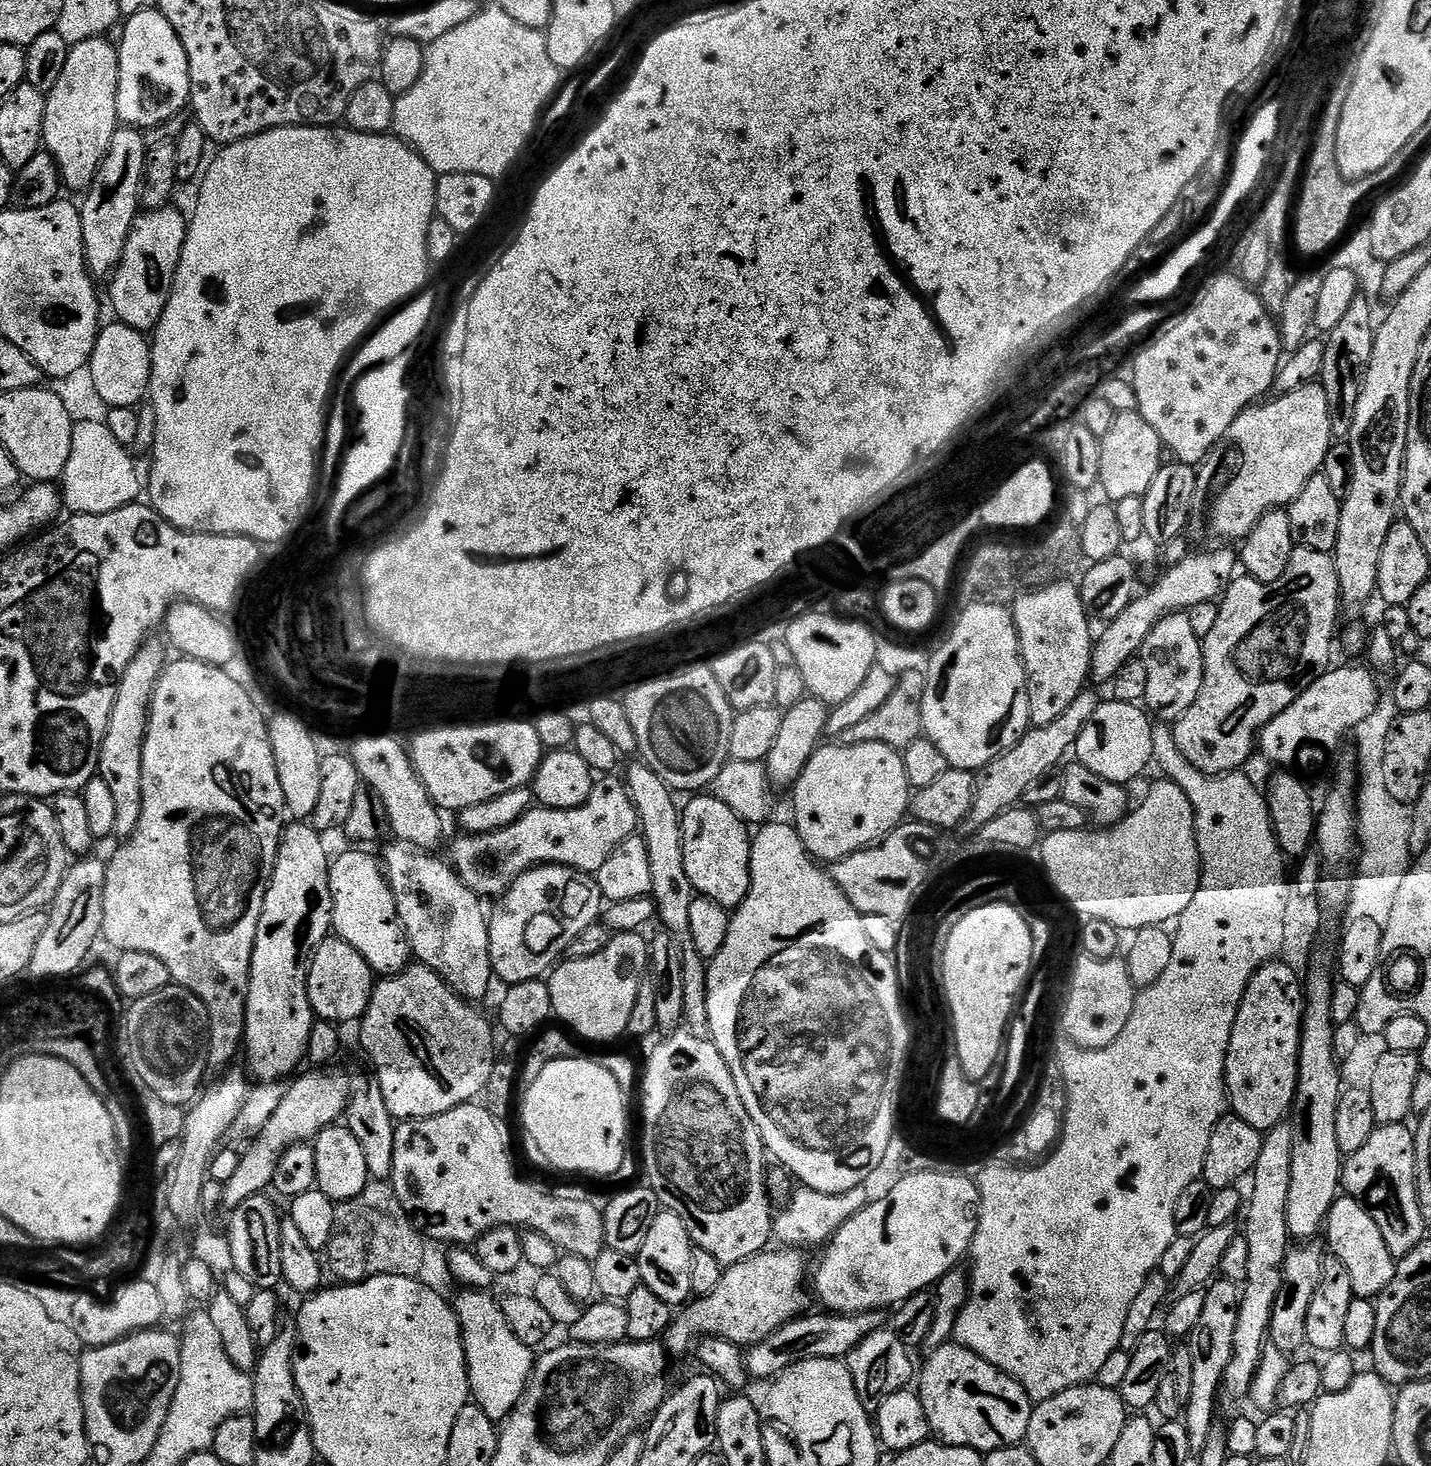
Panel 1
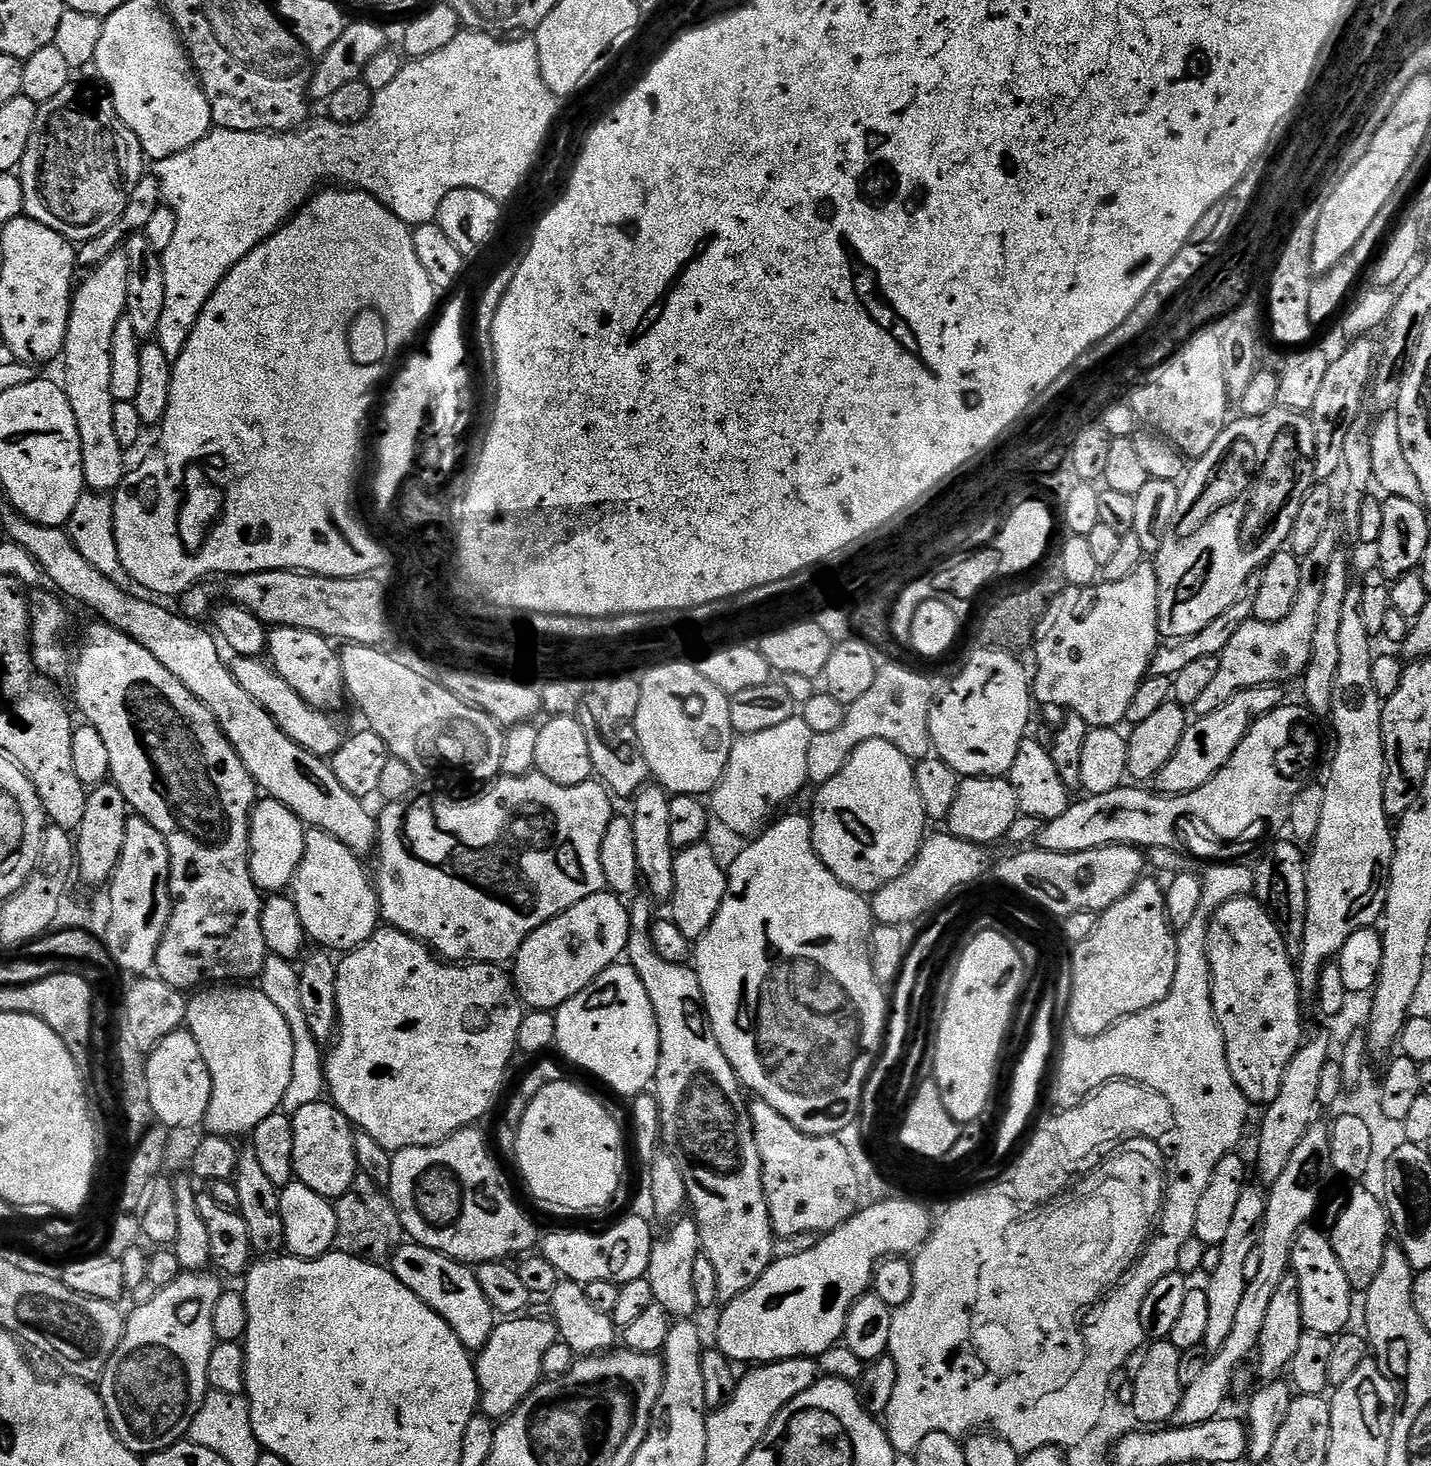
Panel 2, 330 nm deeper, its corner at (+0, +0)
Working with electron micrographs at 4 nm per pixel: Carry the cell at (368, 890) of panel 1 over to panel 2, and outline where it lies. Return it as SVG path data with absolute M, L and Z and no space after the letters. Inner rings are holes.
M308 828L304 833L304 853L302 862L296 871L296 877L290 885L290 895L296 903L298 918L302 918L305 937L309 941L317 940L319 947L324 950L344 948L351 950L365 944L376 933L381 923L380 897L377 896L370 872L363 868L361 857L347 848L334 834L326 834L320 828Z

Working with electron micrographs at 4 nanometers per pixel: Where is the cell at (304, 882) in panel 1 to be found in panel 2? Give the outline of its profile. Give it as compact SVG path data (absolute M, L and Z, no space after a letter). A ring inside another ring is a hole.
M257 799L248 819L248 865L257 888L264 894L280 894L291 885L304 853L306 825L282 802Z

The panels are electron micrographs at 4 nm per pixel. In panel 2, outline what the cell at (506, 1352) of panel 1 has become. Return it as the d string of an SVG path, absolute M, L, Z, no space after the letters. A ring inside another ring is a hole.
M404 1242L390 1257L390 1271L398 1278L398 1282L402 1282L402 1286L406 1286L406 1290L413 1292L423 1304L430 1306L430 1310L437 1312L450 1325L465 1348L484 1348L497 1326L498 1316L486 1294L482 1294L482 1286L478 1286L478 1278L469 1265L421 1244Z

